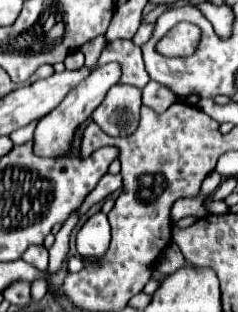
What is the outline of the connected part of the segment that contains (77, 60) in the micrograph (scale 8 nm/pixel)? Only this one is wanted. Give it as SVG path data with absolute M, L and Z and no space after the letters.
M73 50L64 60L64 65L67 70L73 71L80 69L84 65L85 57L80 50Z

